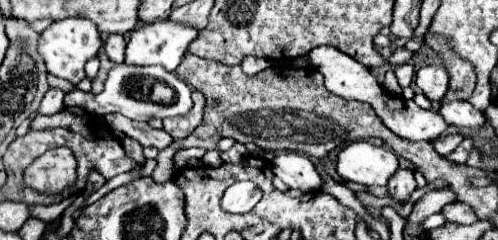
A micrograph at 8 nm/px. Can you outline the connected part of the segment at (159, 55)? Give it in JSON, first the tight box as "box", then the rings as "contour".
{"box":[125,19,199,71],"contour":[[[169,19],[135,27],[131,31],[131,39],[125,49],[125,63],[129,63],[129,65],[161,65],[167,71],[175,71],[179,67],[179,63],[183,61],[183,57],[187,55],[189,45],[197,39],[197,35],[199,35],[199,29],[195,29],[191,25],[169,21]]]}

